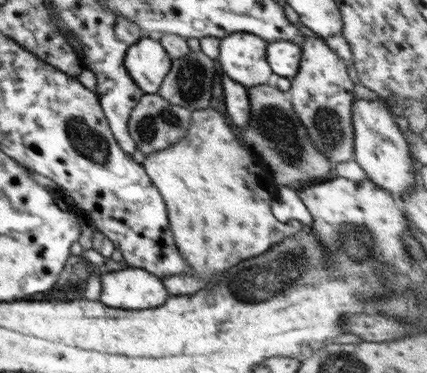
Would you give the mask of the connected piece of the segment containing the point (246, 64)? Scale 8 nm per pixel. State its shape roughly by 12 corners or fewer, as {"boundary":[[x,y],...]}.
{"boundary":[[242,33],[219,40],[217,60],[247,88],[268,83],[267,41]]}

